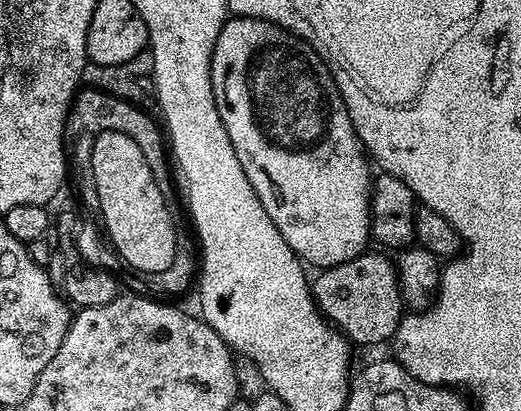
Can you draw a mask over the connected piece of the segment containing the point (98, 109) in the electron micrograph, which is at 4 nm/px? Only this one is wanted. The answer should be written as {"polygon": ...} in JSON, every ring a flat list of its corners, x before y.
{"polygon":[[84,86,81,87,79,91,77,91,76,95,72,97,72,106,70,109,70,124,71,127,76,127,77,129,75,131,80,134,95,134,98,132,117,132,118,134,126,134,126,138,131,138,131,140,133,140,133,142,137,144,138,150,142,150,142,155,146,157,146,166,150,166,150,174,154,178,154,182,158,186,158,190,162,190,162,194,164,195,164,197,168,198,172,196,172,176,170,173,168,173,168,160,170,164,170,156,169,153,166,151,166,136,165,133,162,131,161,125,157,123,157,121,156,125,155,122,152,121,151,118,148,116,151,115,149,115,149,113,145,111,145,109,137,108,136,105,131,104,130,102,126,102,125,100,123,100,122,98,118,98,114,94,106,94,105,92,103,92,102,90,98,90,97,88,89,88,87,86]]}

